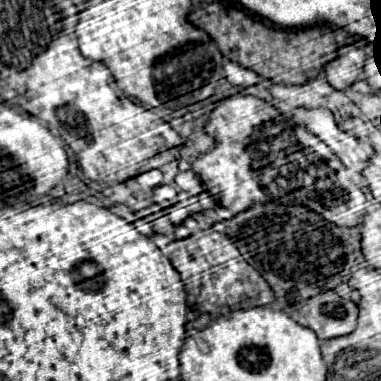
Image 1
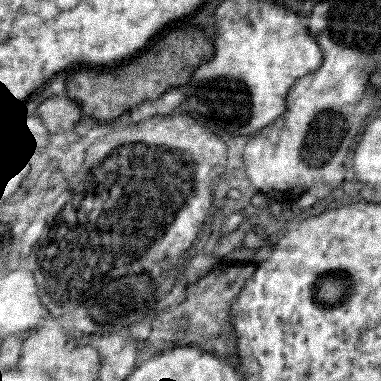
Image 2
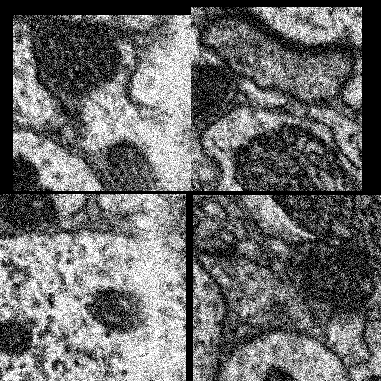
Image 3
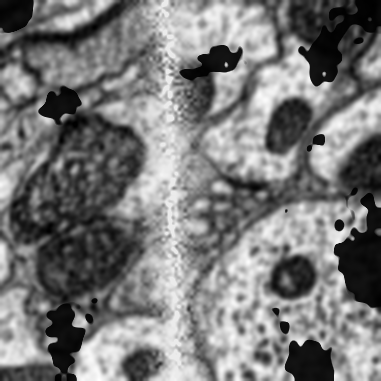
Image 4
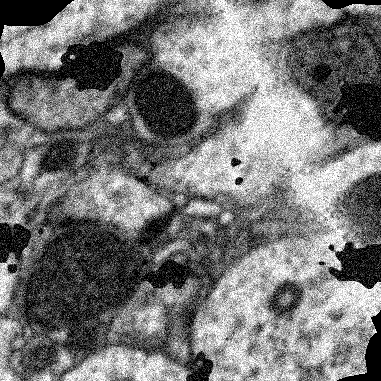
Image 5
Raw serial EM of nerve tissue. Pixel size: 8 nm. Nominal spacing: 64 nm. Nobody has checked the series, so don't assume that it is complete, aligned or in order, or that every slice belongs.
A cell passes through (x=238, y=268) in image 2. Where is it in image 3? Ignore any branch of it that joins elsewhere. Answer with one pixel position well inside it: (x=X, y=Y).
(x=257, y=301)

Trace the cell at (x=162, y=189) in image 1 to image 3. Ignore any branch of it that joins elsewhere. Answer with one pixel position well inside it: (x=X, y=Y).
(x=210, y=207)

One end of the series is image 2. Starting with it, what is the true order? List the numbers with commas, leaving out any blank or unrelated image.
2, 3, 4, 1, 5

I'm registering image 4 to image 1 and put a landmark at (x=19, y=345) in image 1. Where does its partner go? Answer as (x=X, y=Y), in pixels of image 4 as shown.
(x=373, y=337)

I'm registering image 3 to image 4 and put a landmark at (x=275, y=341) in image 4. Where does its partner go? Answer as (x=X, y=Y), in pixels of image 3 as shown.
(x=138, y=373)

